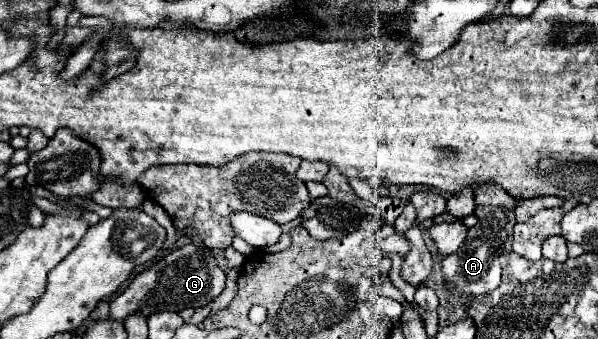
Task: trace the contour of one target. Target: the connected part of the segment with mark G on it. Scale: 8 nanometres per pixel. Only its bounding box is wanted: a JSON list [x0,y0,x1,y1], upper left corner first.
[110,244,226,322]

